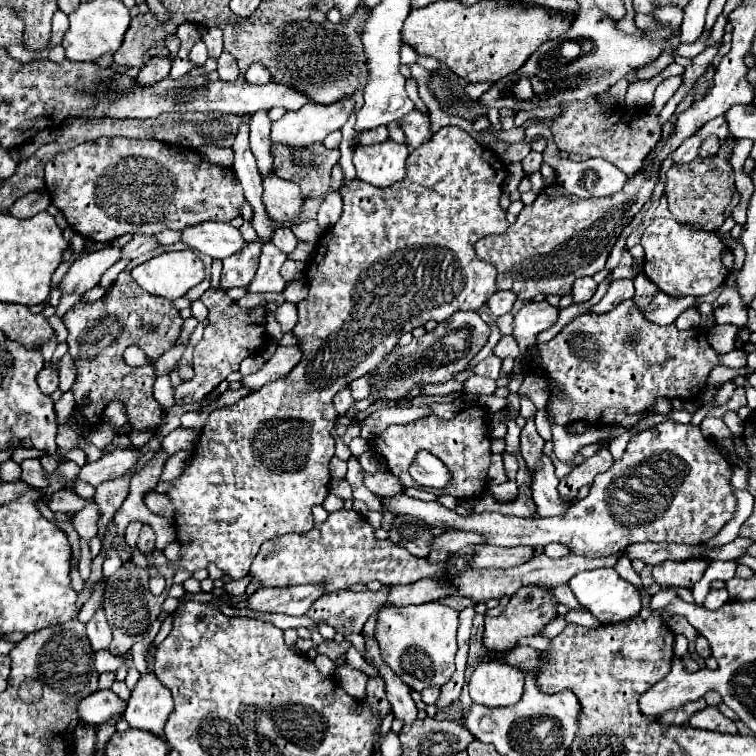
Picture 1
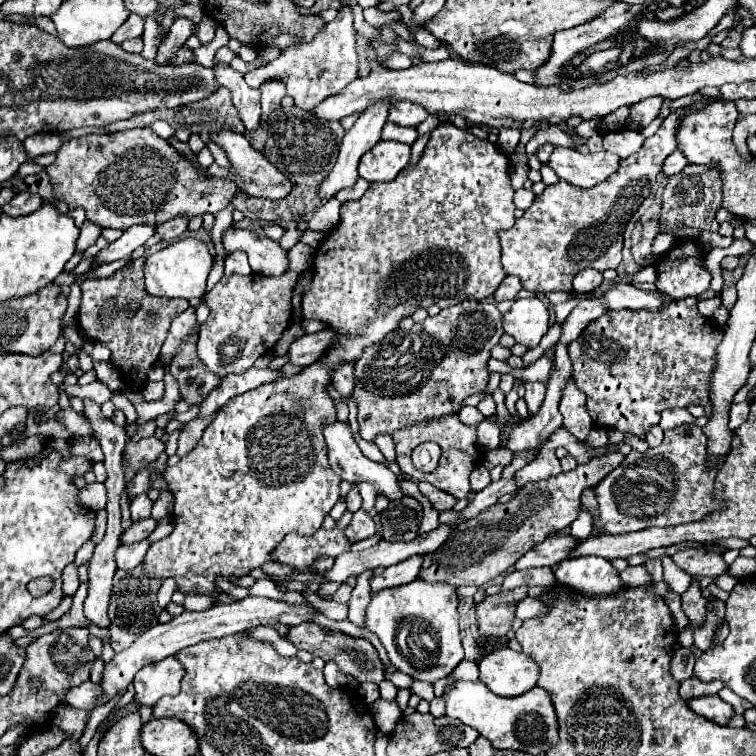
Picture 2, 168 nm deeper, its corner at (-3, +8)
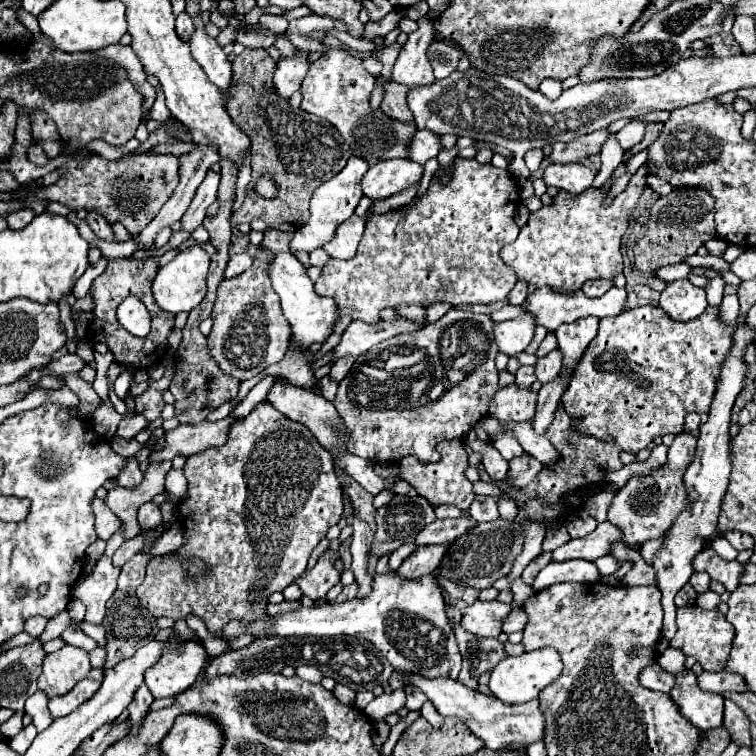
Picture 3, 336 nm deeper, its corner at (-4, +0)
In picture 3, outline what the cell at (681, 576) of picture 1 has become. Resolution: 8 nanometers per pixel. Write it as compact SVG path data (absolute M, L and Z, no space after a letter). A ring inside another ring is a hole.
M707 548L701 554L697 554L697 558L693 560L693 568L705 570L713 580L721 582L727 588L727 592L733 592L739 586L739 578L743 574L743 564L739 564L737 560L727 562L719 558L713 548Z

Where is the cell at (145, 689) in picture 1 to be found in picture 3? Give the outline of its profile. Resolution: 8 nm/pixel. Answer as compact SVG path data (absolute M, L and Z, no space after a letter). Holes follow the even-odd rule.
M171 644L163 650L157 664L145 672L145 684L149 686L153 698L177 696L179 692L193 686L207 658L209 654L201 644Z

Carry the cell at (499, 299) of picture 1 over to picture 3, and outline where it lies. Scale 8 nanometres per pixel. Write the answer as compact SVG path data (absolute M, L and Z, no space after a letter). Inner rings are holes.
M519 280L517 284L515 284L515 288L509 292L509 304L513 304L513 306L517 306L517 304L523 304L525 302L525 298L527 298L527 292L529 292L529 288L527 288L527 282L523 282L523 280Z

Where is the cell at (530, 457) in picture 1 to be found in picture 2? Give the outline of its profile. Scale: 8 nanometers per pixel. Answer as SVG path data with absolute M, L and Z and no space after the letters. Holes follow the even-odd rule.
M526 382L526 394L524 394L524 400L528 404L528 412L534 416L538 410L540 410L540 404L544 400L544 392L546 392L546 386L540 384L540 382Z

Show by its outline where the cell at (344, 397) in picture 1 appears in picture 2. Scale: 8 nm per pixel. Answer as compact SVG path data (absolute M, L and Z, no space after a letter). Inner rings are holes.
M342 364L332 376L332 384L344 398L348 398L352 394L352 388L354 388L354 366Z

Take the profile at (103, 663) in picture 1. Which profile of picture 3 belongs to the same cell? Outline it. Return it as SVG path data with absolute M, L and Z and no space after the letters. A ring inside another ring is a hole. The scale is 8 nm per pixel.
M67 626L67 628L65 628L65 632L61 634L61 638L63 638L67 644L71 644L71 646L83 648L85 652L91 652L93 648L97 648L97 642L95 642L93 638L89 638L87 634L83 634L81 630L71 628L71 626Z

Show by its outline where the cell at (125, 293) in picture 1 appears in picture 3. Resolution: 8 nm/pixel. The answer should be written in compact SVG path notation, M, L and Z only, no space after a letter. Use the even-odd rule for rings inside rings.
M115 258L109 262L107 270L95 278L93 286L91 286L91 294L95 298L95 322L89 326L89 334L93 334L91 338L95 342L105 342L109 346L109 350L115 354L115 360L123 366L135 366L135 368L149 368L153 366L157 360L163 358L165 348L167 348L167 336L173 330L173 314L161 310L155 300L153 300L153 292L151 292L151 284L153 278L159 270L159 264L155 258L145 258L145 260L135 260L135 258ZM135 294L139 298L143 298L143 302L147 304L151 318L153 318L153 326L151 326L151 334L147 338L137 338L133 334L129 334L115 316L117 306L129 296Z

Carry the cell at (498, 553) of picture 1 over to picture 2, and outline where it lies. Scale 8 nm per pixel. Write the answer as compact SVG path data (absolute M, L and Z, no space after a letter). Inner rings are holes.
M548 536L544 542L534 544L526 554L522 554L514 568L524 570L524 568L534 568L534 566L554 566L560 564L568 556L568 552L578 544L576 538L572 536Z

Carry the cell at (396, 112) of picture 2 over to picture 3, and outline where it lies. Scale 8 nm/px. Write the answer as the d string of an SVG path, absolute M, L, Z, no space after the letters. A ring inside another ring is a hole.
M393 80L385 82L385 92L383 92L383 102L381 102L381 108L385 110L385 114L401 120L401 122L409 122L413 120L413 114L409 112L407 108L407 92L409 88L403 86L403 84L397 84Z

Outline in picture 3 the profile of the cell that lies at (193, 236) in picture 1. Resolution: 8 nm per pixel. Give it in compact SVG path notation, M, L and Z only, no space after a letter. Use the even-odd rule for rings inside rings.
M279 252L273 260L273 268L271 268L271 282L275 292L281 296L281 306L283 306L283 314L291 326L291 346L285 354L285 358L273 366L269 366L267 370L263 370L261 374L241 383L237 398L230 402L240 402L244 400L249 391L259 383L266 375L275 374L281 376L285 380L289 380L293 386L299 388L315 388L319 384L319 380L315 378L315 370L313 370L313 360L311 360L311 346L313 344L323 344L331 332L335 322L339 320L339 308L335 304L333 298L329 296L319 296L315 292L315 286L311 282L311 278L305 272L305 266L291 254L291 252Z

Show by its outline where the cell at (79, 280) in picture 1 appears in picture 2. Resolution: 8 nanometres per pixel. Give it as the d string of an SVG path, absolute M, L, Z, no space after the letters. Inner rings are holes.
M140 224L140 226L132 226L128 230L124 230L124 234L116 240L116 242L110 242L104 250L100 250L94 260L92 260L92 266L98 266L98 264L108 264L108 262L114 262L114 260L122 260L126 256L130 256L138 246L142 246L148 238L154 236L154 228L156 226L150 226L150 224Z

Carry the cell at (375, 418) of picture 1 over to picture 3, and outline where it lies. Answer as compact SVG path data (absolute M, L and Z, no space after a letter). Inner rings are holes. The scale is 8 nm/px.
M519 366L519 370L515 372L515 382L519 388L530 388L533 380L535 380L535 368L533 366Z

